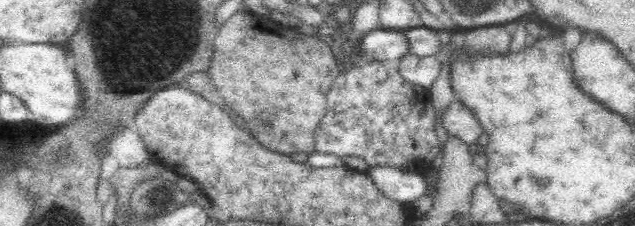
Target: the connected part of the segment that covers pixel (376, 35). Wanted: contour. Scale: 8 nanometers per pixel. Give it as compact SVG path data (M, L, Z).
M372 30L362 35L362 50L387 63L397 63L411 53L412 40L402 30Z

